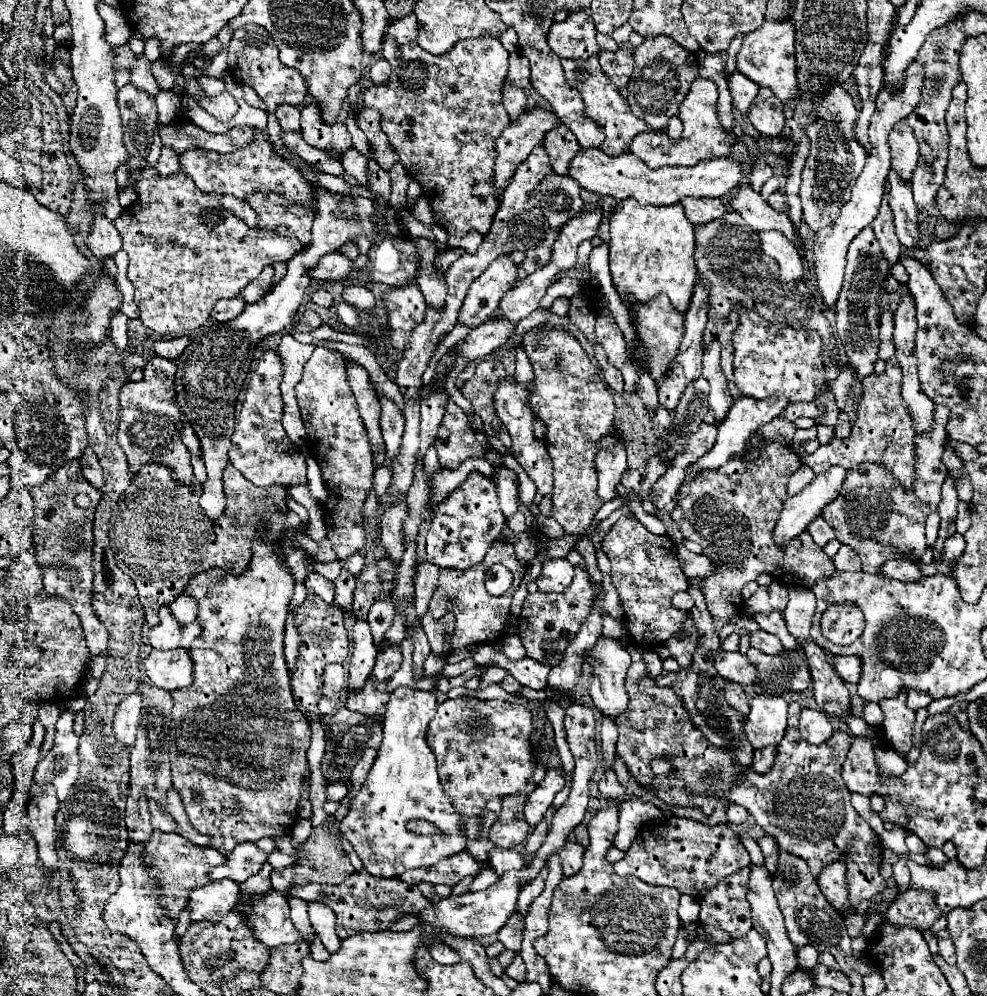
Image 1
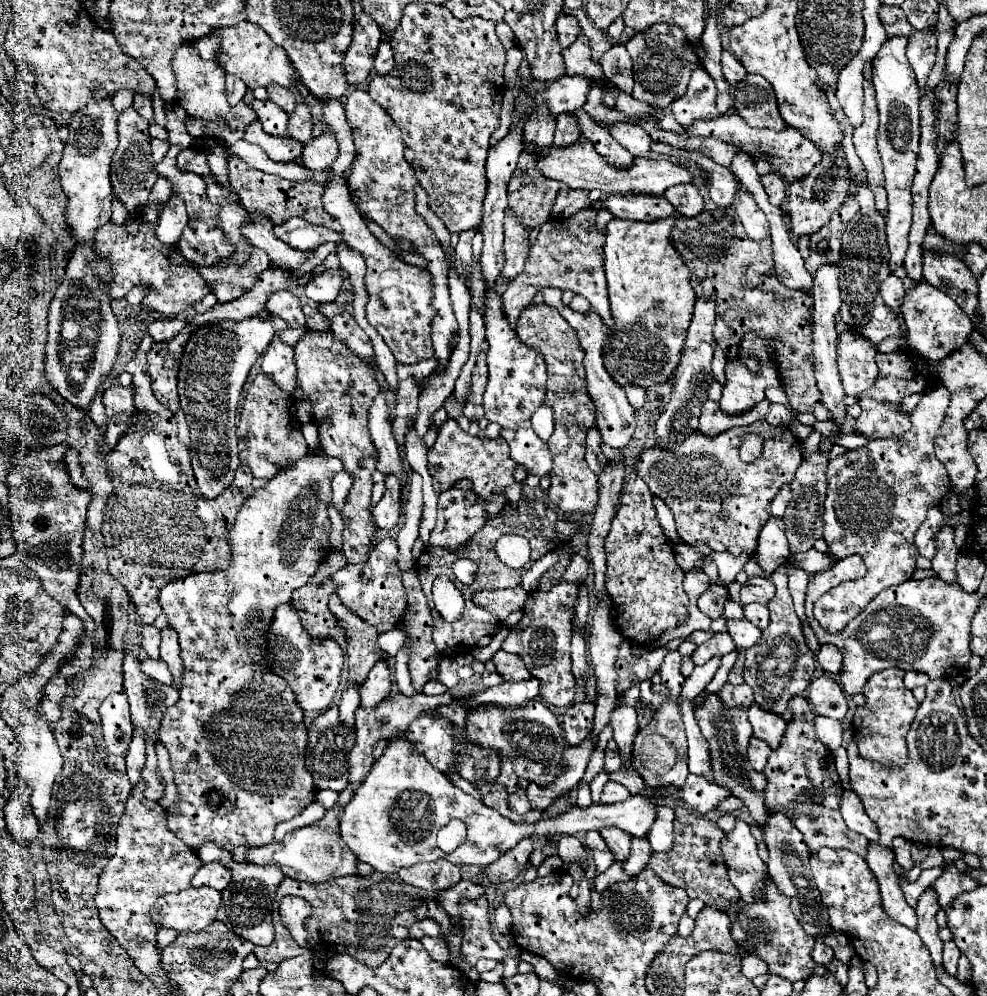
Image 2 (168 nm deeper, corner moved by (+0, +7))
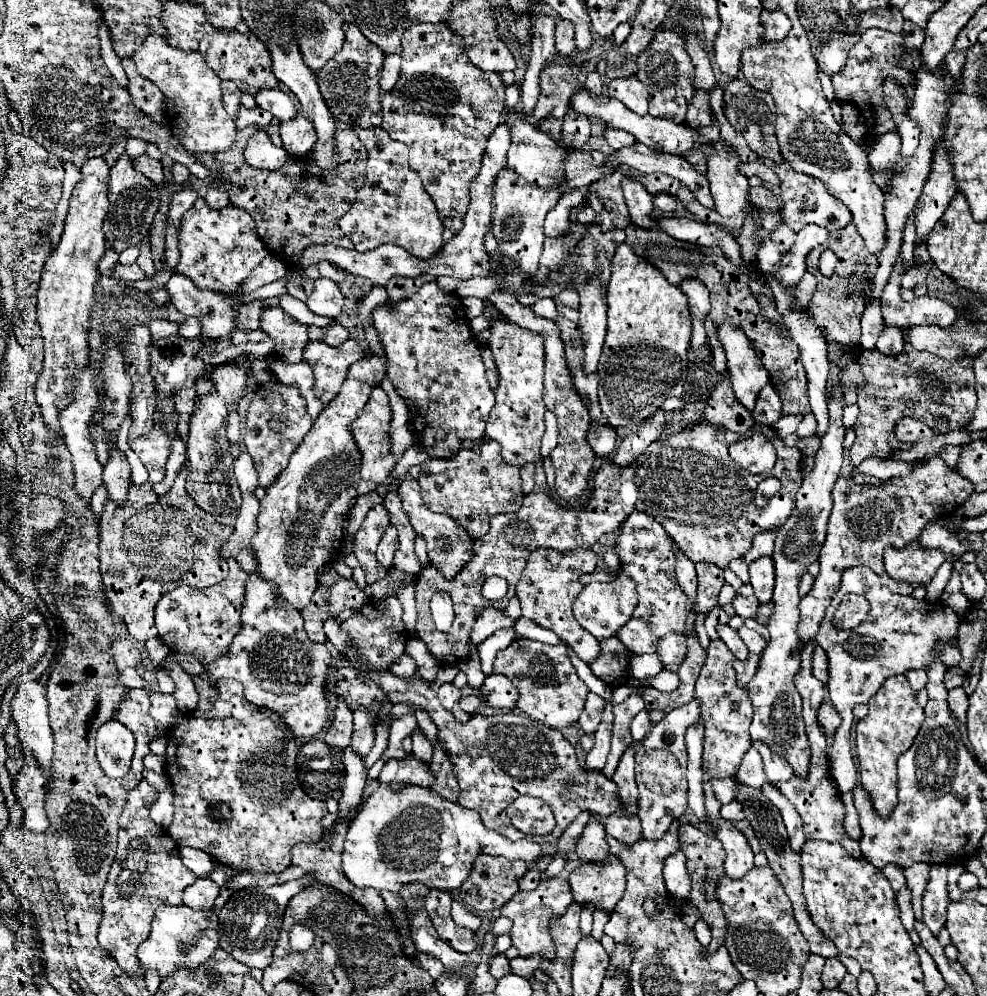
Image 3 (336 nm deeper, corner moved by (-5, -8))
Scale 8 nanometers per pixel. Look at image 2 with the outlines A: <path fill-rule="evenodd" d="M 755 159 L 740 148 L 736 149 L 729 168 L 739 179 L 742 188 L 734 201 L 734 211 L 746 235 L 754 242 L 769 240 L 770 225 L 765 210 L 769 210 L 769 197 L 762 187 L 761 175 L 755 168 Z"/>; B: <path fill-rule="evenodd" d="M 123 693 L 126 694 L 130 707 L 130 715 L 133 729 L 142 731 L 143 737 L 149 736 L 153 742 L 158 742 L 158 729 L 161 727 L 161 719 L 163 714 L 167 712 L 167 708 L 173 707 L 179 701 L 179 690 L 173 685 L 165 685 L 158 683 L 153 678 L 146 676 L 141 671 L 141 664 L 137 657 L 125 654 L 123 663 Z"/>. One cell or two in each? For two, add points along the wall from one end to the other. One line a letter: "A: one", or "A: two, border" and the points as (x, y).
A: two, border (742, 187), (751, 194), (763, 212)
B: one

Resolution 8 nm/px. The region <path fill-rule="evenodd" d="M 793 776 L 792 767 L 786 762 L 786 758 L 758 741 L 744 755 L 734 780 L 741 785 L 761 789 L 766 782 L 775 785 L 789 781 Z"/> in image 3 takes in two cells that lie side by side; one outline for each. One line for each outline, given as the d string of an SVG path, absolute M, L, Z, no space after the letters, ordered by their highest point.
M758 741L753 743L753 747L760 753L764 774L766 774L767 782L775 785L783 781L789 781L794 776L791 765L786 762L786 758L773 752L766 744Z
M750 747L744 755L738 772L734 778L735 782L752 788L761 789L762 785L767 782L764 774L763 762L760 753L754 747Z

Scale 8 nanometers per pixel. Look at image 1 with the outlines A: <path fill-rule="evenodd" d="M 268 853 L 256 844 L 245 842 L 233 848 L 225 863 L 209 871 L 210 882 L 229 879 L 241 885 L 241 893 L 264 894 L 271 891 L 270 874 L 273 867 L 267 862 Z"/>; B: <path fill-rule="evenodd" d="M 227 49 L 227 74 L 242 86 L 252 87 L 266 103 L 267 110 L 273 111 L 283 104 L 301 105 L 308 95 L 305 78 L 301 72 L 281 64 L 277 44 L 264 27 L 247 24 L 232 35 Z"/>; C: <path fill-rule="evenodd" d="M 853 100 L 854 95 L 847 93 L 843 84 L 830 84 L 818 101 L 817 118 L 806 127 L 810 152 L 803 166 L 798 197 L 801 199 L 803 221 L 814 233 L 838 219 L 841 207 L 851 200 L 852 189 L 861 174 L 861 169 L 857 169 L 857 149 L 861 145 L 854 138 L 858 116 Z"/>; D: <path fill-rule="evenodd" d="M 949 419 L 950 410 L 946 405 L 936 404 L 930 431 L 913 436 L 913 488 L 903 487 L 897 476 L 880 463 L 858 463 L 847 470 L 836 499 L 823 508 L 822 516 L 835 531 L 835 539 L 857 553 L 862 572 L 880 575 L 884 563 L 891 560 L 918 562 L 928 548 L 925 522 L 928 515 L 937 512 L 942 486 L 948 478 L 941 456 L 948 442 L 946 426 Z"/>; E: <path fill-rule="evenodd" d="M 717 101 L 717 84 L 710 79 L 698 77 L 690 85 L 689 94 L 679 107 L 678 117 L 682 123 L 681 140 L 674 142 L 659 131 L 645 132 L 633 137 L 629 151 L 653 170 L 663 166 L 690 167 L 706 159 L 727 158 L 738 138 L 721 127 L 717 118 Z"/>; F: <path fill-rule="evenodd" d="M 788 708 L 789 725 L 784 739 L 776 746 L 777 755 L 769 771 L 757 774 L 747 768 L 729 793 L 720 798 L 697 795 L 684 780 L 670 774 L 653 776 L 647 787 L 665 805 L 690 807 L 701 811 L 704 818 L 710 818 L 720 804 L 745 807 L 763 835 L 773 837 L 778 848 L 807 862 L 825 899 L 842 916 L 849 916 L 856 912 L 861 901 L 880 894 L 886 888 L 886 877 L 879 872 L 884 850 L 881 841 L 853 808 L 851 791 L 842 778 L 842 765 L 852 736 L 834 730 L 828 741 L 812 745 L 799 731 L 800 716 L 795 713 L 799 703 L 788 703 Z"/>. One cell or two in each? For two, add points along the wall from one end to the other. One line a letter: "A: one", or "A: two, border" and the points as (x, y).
A: two, border (266, 862), (254, 874), (241, 885)
B: one
C: one
D: one
E: one
F: two, border (817, 878), (827, 863), (838, 858), (845, 862), (848, 898), (847, 907), (841, 913)

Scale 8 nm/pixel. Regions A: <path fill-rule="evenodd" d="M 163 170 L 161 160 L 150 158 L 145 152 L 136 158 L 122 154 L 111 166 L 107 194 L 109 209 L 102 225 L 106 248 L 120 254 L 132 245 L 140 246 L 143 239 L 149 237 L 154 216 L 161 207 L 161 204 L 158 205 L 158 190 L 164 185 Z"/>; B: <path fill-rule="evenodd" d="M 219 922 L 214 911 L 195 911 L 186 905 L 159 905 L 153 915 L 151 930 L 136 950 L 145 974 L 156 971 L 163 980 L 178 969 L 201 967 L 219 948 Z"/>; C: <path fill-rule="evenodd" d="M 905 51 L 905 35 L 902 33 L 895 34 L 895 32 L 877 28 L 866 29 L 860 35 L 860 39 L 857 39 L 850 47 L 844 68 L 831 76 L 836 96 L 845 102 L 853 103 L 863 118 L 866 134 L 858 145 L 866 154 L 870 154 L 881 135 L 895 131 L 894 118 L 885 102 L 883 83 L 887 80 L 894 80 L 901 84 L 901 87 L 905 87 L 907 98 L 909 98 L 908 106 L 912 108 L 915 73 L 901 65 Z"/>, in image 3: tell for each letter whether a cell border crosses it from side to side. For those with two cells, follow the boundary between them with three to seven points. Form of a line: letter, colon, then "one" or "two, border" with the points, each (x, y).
A: two, border (132, 158), (133, 168), (140, 171), (159, 186)
B: one
C: one

